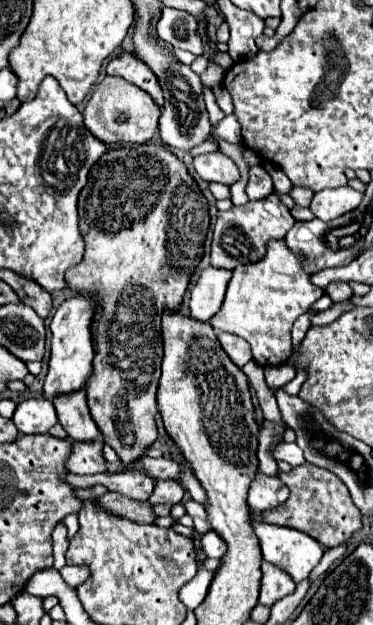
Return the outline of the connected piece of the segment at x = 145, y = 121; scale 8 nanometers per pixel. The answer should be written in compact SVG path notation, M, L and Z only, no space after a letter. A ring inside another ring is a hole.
M106 75L90 95L84 109L84 123L88 131L104 143L146 143L158 129L160 107L140 87L122 77Z

